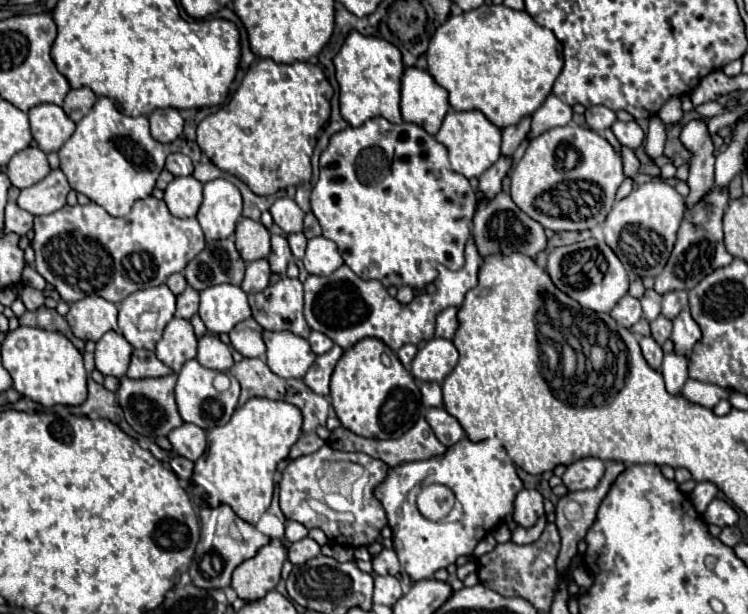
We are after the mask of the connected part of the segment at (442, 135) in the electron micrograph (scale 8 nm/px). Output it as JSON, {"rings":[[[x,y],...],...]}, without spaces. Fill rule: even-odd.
{"rings":[[[451,109],[445,119],[443,125],[439,129],[439,133],[435,135],[435,139],[447,147],[449,151],[449,165],[451,171],[465,175],[467,179],[471,177],[479,177],[485,169],[489,169],[497,157],[501,155],[501,129],[497,125],[493,125],[481,111],[473,109],[473,111],[455,111]]]}

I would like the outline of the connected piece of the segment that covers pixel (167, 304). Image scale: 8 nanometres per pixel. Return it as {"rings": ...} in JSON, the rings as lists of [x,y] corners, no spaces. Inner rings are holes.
{"rings":[[[167,285],[141,289],[137,293],[131,293],[125,301],[119,303],[119,329],[135,349],[153,351],[155,343],[161,339],[167,321],[173,315],[175,315],[175,295]],[[145,311],[157,313],[157,327],[153,333],[143,333],[137,327],[139,315]]]}

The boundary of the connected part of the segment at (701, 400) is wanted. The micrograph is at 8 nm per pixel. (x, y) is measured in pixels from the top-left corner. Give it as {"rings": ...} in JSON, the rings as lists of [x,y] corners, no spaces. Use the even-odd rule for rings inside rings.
{"rings":[[[687,379],[685,387],[683,387],[683,397],[695,405],[701,407],[713,407],[717,405],[717,401],[721,399],[729,399],[731,391],[719,385],[711,385],[711,383],[703,383],[703,381],[695,381],[695,379]]]}

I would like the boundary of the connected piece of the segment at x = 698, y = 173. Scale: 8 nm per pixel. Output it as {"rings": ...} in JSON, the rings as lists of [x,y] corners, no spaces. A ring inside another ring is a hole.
{"rings":[[[693,119],[681,129],[681,143],[691,153],[689,161],[689,179],[687,185],[691,189],[687,197],[687,207],[705,193],[705,189],[713,189],[715,185],[715,145],[711,141],[711,133],[703,119]]]}

